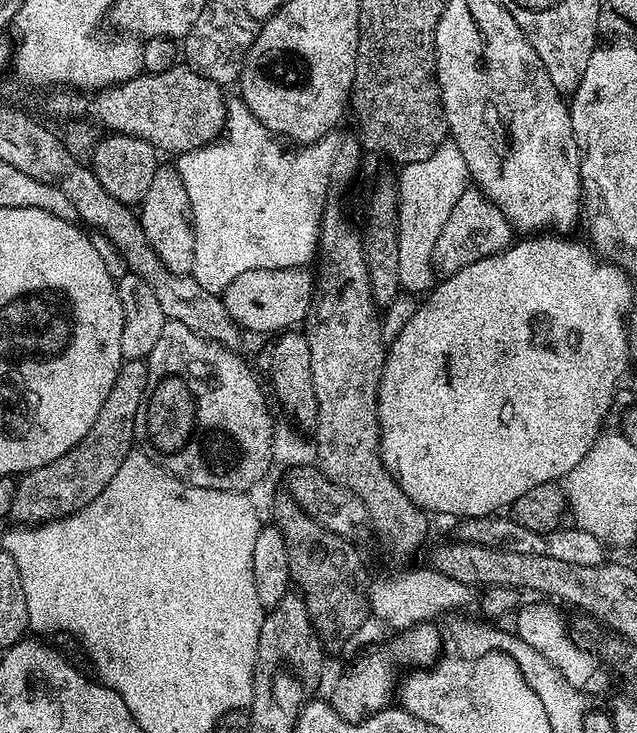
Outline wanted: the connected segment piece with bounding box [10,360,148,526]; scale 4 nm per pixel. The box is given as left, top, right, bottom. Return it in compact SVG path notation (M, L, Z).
M124 360L120 366L120 373L116 375L114 386L110 390L110 394L106 394L106 402L102 402L102 410L98 410L98 418L94 422L94 426L90 426L90 430L85 436L66 454L62 454L62 458L54 458L54 462L50 462L46 466L38 466L33 472L25 472L19 477L16 485L16 493L14 494L14 502L12 503L11 519L16 519L15 523L20 526L35 526L38 524L47 524L50 520L60 520L63 516L73 516L76 512L81 512L86 506L90 506L90 502L94 502L94 498L98 498L98 494L102 494L102 490L106 490L106 486L110 486L110 478L114 478L114 474L118 471L118 466L122 466L122 462L133 451L134 441L136 439L136 415L140 413L140 405L144 403L144 391L148 388L148 366L144 360Z

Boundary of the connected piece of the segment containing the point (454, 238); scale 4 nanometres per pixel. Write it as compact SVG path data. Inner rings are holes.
M465 190L462 198L458 198L454 210L450 210L450 218L446 226L442 226L438 242L434 242L432 267L441 277L453 276L458 270L482 258L504 251L513 240L514 230L498 206L494 206L494 202L479 190Z

